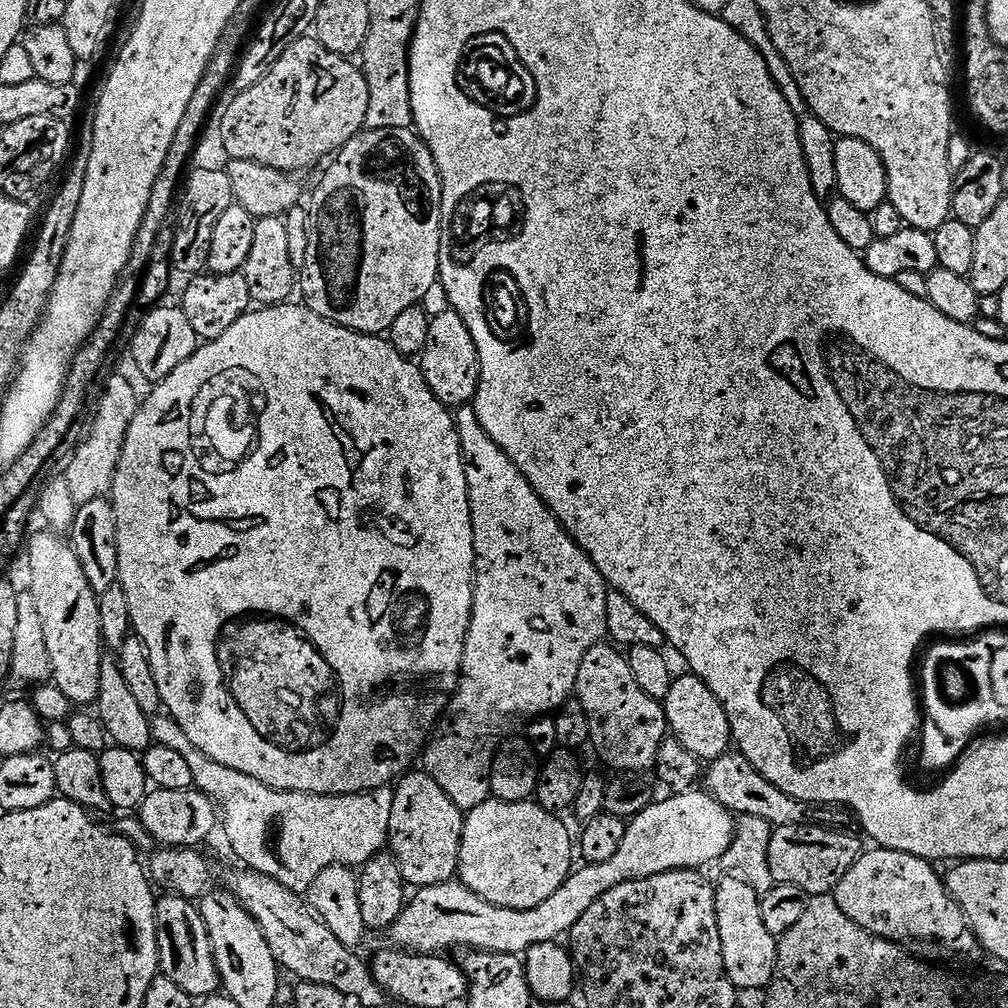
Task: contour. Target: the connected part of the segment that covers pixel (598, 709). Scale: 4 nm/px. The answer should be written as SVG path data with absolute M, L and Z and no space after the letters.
M598 643L586 654L586 658L582 658L574 696L575 699L582 702L588 715L592 731L591 743L593 745L596 743L597 750L616 767L616 770L644 772L655 765L659 756L660 744L670 732L668 719L664 716L664 705L650 694L646 694L646 690L642 690L642 686L638 684L638 678L634 678L634 670L630 670L627 655L615 643Z

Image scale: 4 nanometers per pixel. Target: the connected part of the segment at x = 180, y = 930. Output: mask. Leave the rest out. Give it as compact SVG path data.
M164 894L156 902L156 933L160 951L160 972L170 982L178 982L186 994L194 998L214 996L222 985L215 956L212 953L210 934L200 916L199 907L185 896Z

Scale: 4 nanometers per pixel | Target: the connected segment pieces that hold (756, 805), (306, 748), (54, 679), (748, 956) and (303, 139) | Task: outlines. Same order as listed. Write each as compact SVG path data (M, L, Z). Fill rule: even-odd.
M729 750L723 756L711 761L706 768L706 780L707 776L707 791L733 814L757 816L767 820L773 826L815 821L817 825L835 830L845 827L846 824L844 823L847 822L848 816L850 820L849 809L843 806L820 806L815 808L811 804L803 804L798 798L778 790L778 786L770 783L744 755L736 750Z
M291 303L260 306L257 307L260 308L257 312L247 311L244 316L234 321L220 338L201 343L195 354L186 362L182 362L182 366L178 366L174 374L159 381L153 387L156 389L148 397L143 397L136 417L130 422L125 436L124 448L121 450L120 461L117 462L116 474L110 491L110 503L116 511L116 541L120 567L118 583L124 588L126 600L129 603L131 631L139 636L148 651L150 666L154 670L154 682L158 682L161 705L166 709L167 715L176 720L178 726L182 726L182 730L186 730L186 738L190 738L190 742L194 742L194 746L198 746L198 750L202 750L206 758L222 766L230 766L230 770L250 774L250 778L258 778L258 782L283 792L312 792L316 796L345 796L355 792L372 792L375 788L391 785L397 778L403 777L409 771L408 763L415 756L417 759L418 753L425 747L426 737L434 728L434 724L428 720L416 720L415 714L408 712L408 708L416 708L419 704L424 708L436 708L440 703L441 707L445 703L446 696L440 692L451 693L458 683L464 643L468 637L468 628L472 625L472 592L476 588L474 526L464 469L464 451L460 445L460 432L456 428L456 418L448 405L443 404L432 393L430 386L424 380L424 373L387 339L379 335L367 336L365 332L343 328L341 324L335 324L333 320L314 314L306 306ZM404 684L412 691L408 697L404 697Z
M43 531L31 533L26 552L28 548L28 568L32 571L30 594L34 598L34 606L38 606L38 618L42 618L42 634L52 667L50 680L73 705L92 706L99 698L100 663L106 655L103 632L100 629L98 593L90 586L90 582L86 582L86 570L82 570L82 562L71 543L55 531Z
M730 875L716 888L716 917L718 930L722 934L722 954L726 974L738 990L744 988L767 989L776 976L777 937L766 930L760 909L761 893L754 891L749 884Z
M301 38L293 42L282 56L274 62L267 76L262 78L256 86L231 97L230 110L227 111L226 118L222 119L223 141L226 142L226 149L229 150L231 159L253 160L261 164L261 166L270 166L279 172L297 174L296 172L302 171L303 168L314 167L319 160L325 159L324 161L327 161L329 157L339 152L341 148L346 147L354 137L365 131L366 112L370 110L370 86L366 86L366 78L363 71L357 65L355 68L352 63L353 61L349 57L339 56L330 50L326 50L326 46L322 46L320 41L315 38Z

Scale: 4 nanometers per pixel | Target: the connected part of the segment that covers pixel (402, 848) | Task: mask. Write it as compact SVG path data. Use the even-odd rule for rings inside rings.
M409 771L395 785L387 842L391 855L400 863L405 881L416 890L447 884L457 875L465 818L465 813L449 798L446 790L438 786L434 777L427 771L419 771Z

